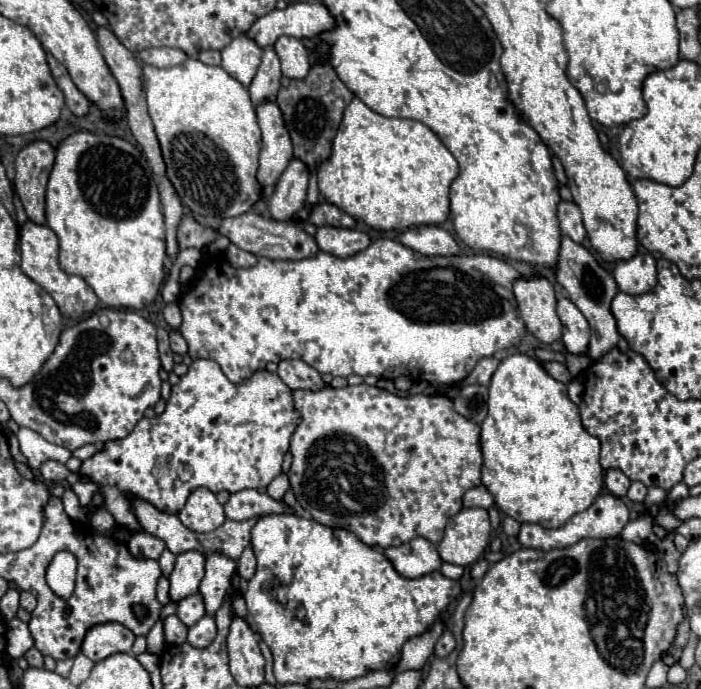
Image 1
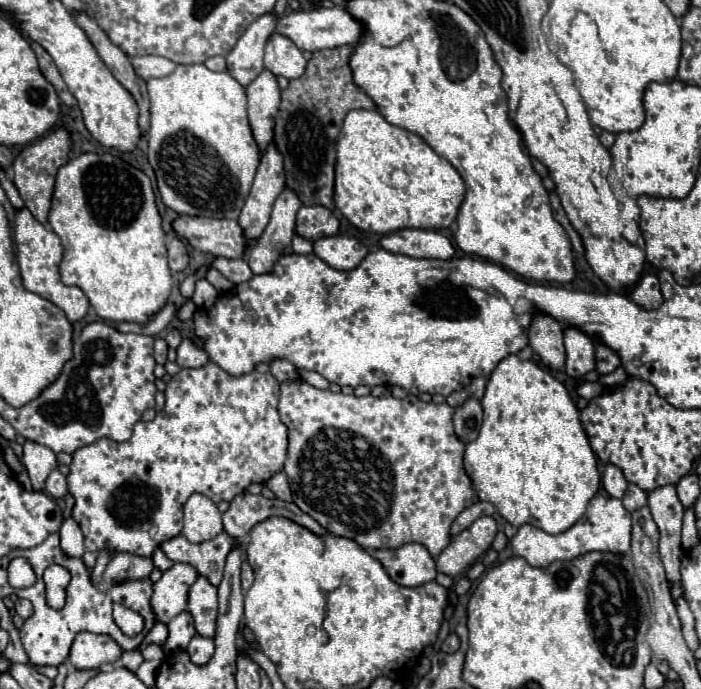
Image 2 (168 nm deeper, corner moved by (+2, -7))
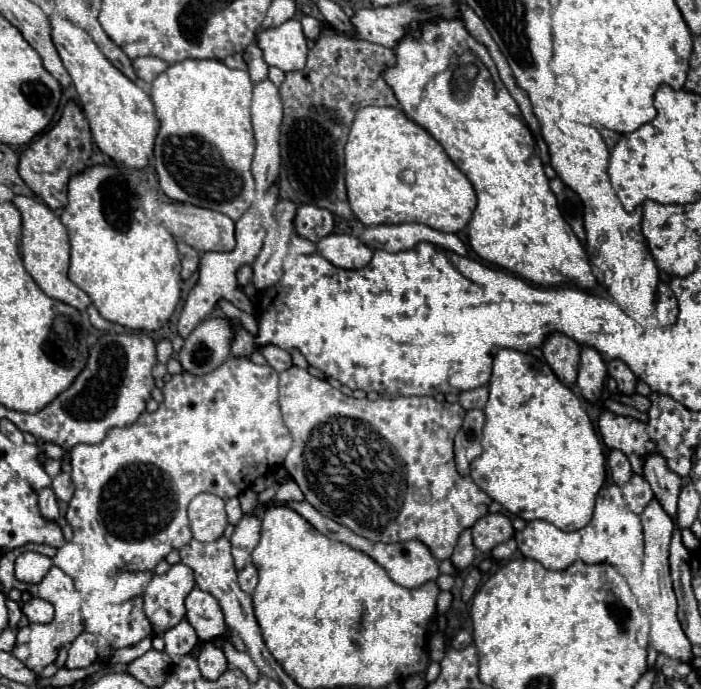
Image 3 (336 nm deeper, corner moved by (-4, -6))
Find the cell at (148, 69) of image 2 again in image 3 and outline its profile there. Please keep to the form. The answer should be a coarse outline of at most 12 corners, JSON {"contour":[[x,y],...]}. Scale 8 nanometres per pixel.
{"contour":[[155,56],[133,60],[139,80],[151,84],[169,64]]}

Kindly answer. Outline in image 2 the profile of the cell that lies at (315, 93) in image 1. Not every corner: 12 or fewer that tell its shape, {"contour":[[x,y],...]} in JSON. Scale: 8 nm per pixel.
{"contour":[[353,45],[315,51],[281,91],[275,147],[303,205],[335,209]]}

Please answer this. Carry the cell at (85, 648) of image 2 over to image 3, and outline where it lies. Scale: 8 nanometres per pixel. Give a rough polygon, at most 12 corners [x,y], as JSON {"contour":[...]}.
{"contour":[[79,634],[69,648],[67,668],[97,662],[95,636]]}

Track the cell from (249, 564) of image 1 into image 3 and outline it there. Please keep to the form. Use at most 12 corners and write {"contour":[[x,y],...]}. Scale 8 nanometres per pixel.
{"contour":[[251,562],[239,572],[239,586],[251,594],[257,586],[257,568]]}

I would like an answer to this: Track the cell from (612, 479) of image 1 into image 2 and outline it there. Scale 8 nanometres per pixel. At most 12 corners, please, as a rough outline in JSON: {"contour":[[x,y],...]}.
{"contour":[[611,463],[603,471],[603,487],[611,497],[623,497],[627,481]]}

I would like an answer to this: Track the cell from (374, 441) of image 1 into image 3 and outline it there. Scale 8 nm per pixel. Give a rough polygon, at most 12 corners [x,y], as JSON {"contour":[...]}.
{"contour":[[279,374],[283,468],[313,508],[437,560],[491,498],[465,414]]}

